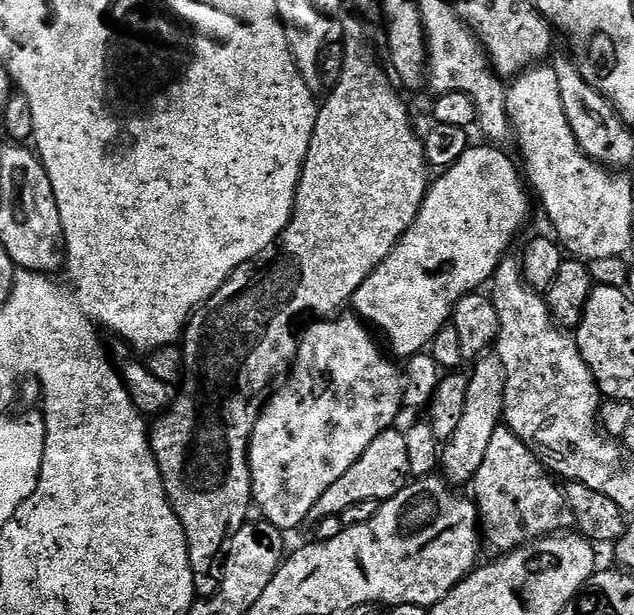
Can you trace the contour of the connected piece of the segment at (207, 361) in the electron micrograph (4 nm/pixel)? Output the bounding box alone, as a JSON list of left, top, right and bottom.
[148,18,432,597]

